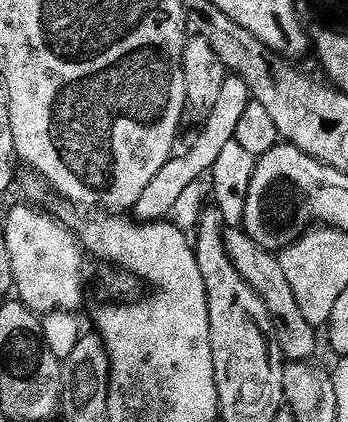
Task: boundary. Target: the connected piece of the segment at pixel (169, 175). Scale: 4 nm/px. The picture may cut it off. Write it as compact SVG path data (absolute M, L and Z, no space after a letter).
M232 75L226 76L215 107L204 117L202 125L205 126L202 127L201 134L194 139L193 146L186 153L178 152L170 157L167 163L163 163L163 167L159 167L155 179L151 179L151 183L147 183L143 195L139 195L139 199L131 210L132 216L136 220L142 223L163 221L172 214L175 202L183 195L183 191L194 188L198 184L197 180L204 173L206 176L213 170L215 159L219 159L223 147L227 147L227 143L234 141L235 127L239 127L239 119L242 118L243 111L247 111L250 100L247 83L243 83L243 79Z

